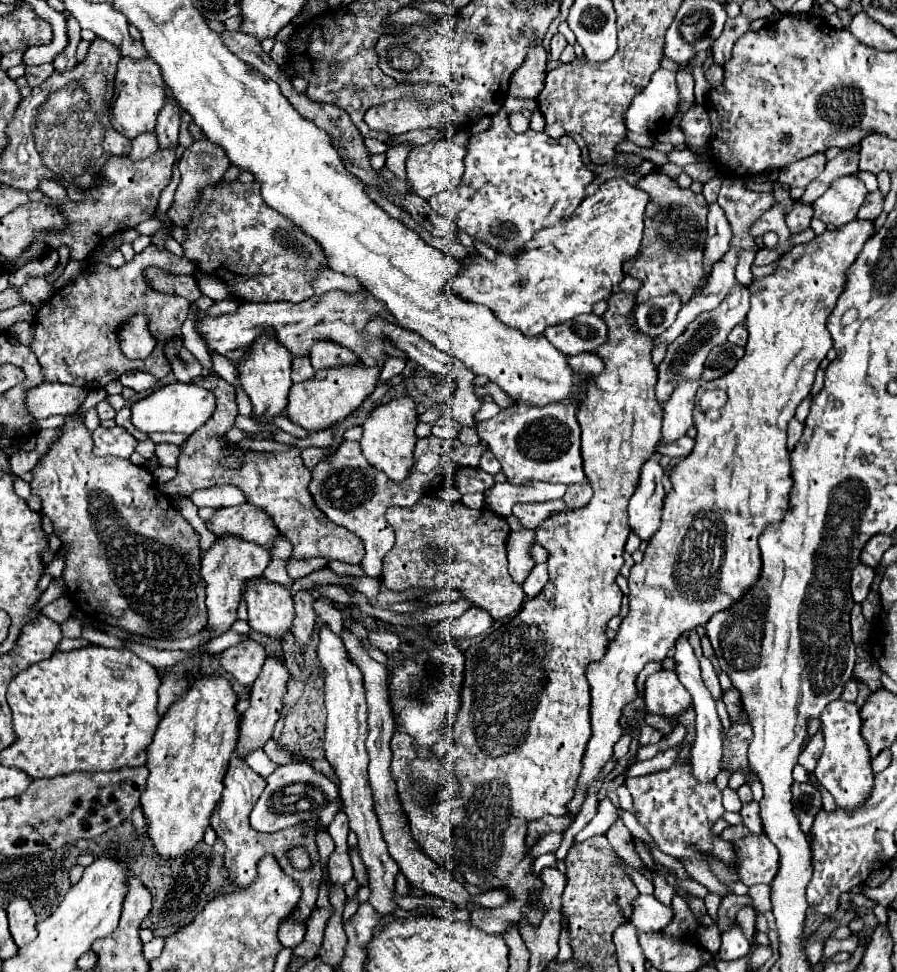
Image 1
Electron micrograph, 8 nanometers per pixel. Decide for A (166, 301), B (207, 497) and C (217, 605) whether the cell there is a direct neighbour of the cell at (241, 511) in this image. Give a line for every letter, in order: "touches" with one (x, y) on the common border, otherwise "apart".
A: apart
B: touches (230, 505)
C: touches (244, 539)

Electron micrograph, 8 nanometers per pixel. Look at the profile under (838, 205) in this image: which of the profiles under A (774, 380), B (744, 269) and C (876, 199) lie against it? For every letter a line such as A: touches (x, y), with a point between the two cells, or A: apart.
A: touches (847, 222)
B: apart
C: touches (862, 204)

